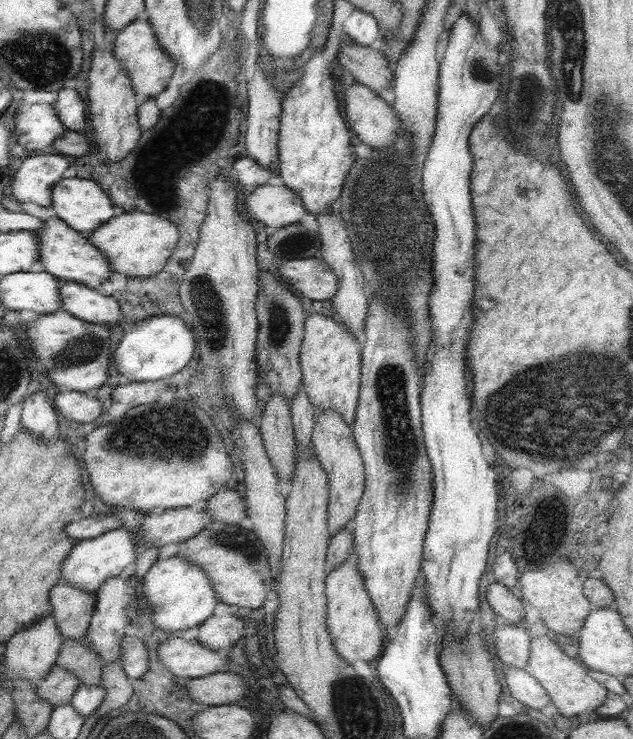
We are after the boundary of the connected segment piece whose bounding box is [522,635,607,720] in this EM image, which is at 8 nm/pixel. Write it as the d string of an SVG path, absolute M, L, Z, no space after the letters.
M545 635L530 639L528 657L522 669L547 693L550 704L555 708L557 720L592 713L604 703L607 695L607 690L601 687L594 677L589 678L586 675L587 668L584 665L579 665L573 658L567 657L554 640Z

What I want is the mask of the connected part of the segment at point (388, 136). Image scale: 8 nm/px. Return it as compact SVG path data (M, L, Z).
M338 77L338 95L345 114L344 121L350 133L359 140L359 142L373 150L383 150L393 146L395 134L397 134L396 116L391 106L386 104L371 89L361 86L361 84L344 84Z

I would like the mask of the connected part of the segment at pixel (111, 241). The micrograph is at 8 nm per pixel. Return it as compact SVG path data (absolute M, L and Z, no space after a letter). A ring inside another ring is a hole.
M125 212L113 216L88 234L87 240L107 259L110 272L125 274L129 278L152 277L170 257L176 245L178 230L169 219L143 212Z

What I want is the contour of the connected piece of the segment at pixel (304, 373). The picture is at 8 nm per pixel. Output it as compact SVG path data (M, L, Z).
M313 313L304 320L299 350L302 389L315 408L315 413L330 408L350 427L354 419L360 385L360 345L341 322Z

